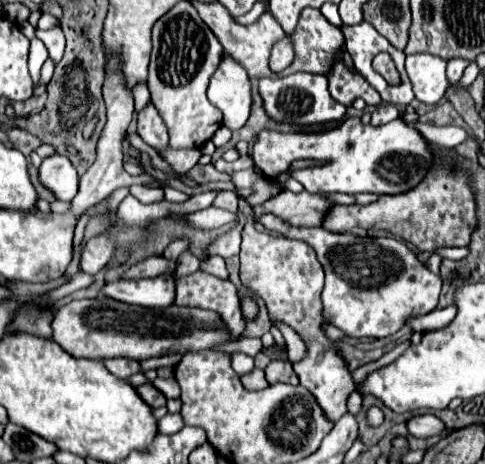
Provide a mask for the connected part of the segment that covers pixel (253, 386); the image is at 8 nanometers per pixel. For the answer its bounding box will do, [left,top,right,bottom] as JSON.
[242,369,268,391]

